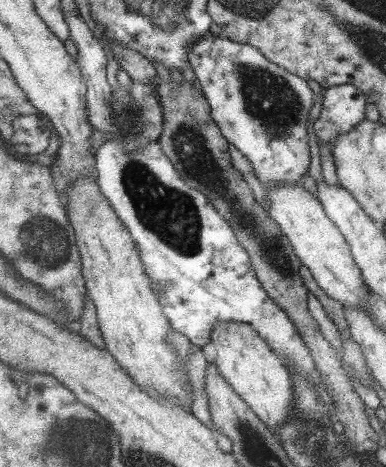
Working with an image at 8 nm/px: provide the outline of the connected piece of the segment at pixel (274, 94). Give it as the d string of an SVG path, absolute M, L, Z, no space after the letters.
M204 34L186 50L189 67L198 80L200 90L211 107L213 122L228 144L233 145L253 167L254 175L265 185L299 184L303 170L309 166L307 148L307 112L313 106L313 94L305 79L273 65L256 47L233 42L222 35Z

